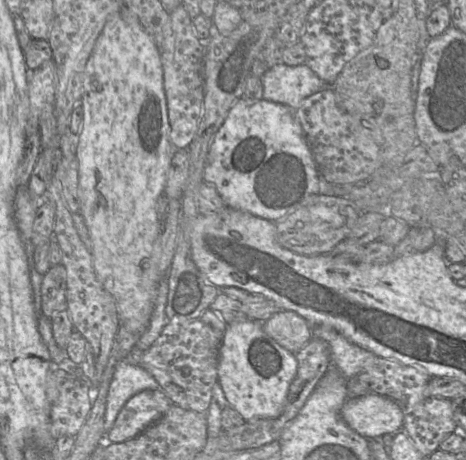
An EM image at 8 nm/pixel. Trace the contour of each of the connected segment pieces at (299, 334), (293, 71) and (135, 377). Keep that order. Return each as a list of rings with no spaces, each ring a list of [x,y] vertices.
[[[282,310],[262,322],[264,331],[292,353],[301,350],[312,338],[308,322],[293,311]]]
[[[281,63],[268,69],[261,79],[264,100],[284,104],[293,110],[308,96],[332,88],[306,64],[289,66]]]
[[[126,359],[121,360],[115,367],[109,385],[105,412],[106,432],[112,428],[118,413],[132,396],[143,390],[159,388],[158,382],[146,369]]]

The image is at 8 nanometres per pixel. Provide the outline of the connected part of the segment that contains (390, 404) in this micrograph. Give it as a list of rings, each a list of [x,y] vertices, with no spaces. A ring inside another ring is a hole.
[[[370,392],[360,397],[348,397],[341,417],[359,435],[374,439],[401,430],[404,413],[393,399]]]

